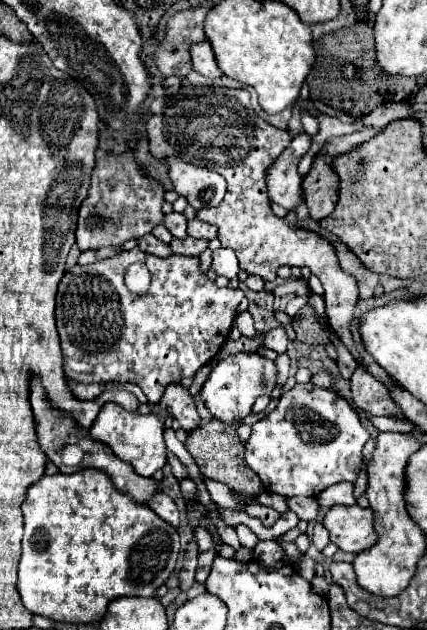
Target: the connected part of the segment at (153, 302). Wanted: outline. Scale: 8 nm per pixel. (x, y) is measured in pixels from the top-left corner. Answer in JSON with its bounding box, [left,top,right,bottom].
[55,247,243,405]

